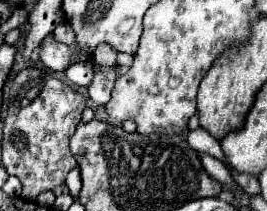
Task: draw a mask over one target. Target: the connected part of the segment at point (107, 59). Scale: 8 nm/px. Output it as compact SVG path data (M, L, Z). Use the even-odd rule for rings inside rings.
M108 44L99 45L94 52L95 63L103 66L116 64L117 53Z

